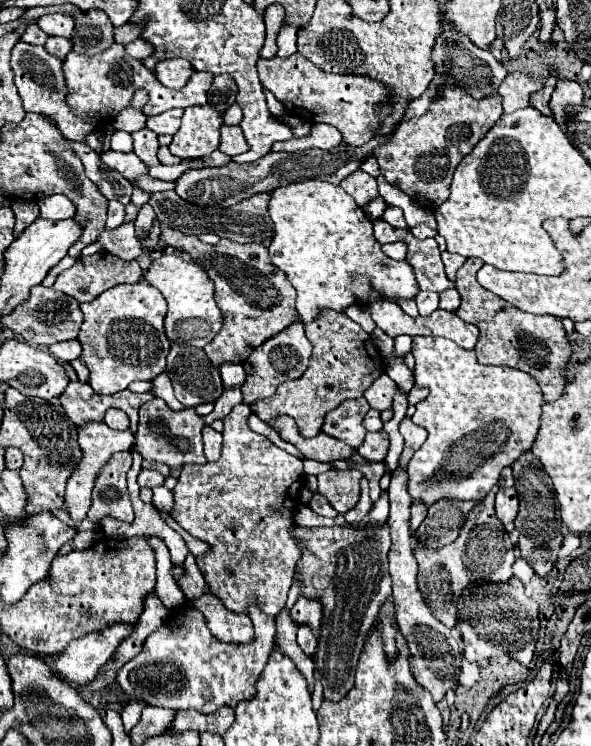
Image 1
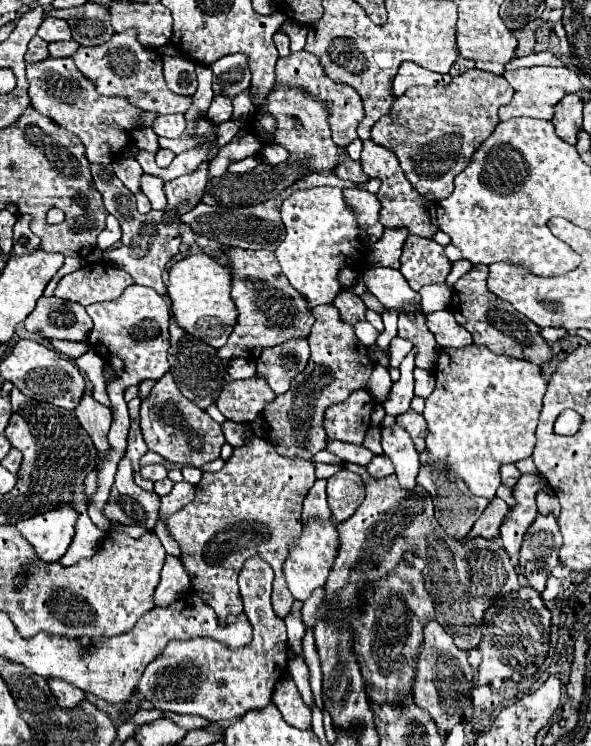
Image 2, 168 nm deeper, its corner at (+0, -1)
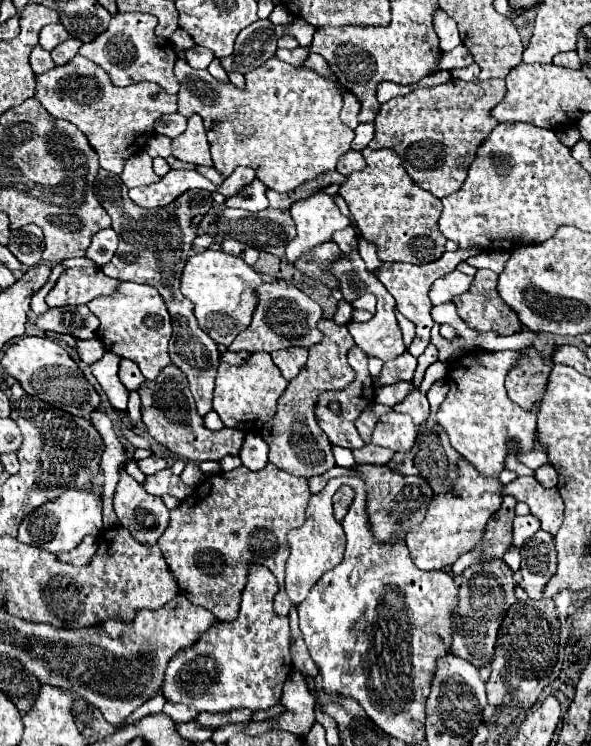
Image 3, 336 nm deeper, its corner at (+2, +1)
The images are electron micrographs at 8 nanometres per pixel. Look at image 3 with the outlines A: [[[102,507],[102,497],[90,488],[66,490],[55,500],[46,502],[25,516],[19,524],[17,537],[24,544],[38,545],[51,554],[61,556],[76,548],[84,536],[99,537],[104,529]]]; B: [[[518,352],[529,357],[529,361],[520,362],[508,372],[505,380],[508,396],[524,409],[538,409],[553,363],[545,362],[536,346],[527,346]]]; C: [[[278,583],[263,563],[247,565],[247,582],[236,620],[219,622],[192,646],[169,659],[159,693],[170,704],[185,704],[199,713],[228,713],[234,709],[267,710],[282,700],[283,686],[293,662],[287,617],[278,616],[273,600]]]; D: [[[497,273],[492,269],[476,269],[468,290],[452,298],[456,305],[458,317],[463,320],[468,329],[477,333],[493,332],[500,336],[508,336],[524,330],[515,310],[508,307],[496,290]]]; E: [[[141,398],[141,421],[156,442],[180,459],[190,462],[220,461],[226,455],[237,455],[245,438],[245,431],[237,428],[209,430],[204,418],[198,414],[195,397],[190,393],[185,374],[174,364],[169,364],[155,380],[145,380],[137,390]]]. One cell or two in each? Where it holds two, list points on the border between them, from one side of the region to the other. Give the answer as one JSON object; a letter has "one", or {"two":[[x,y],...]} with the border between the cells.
{"A":"one","B":"one","C":"one","D":"one","E":"one"}

